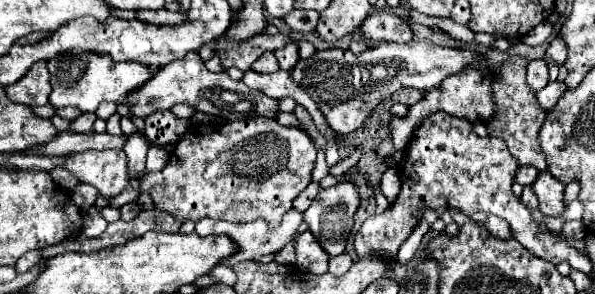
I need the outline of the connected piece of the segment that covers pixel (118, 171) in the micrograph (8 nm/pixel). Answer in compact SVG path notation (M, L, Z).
M89 149L83 153L69 153L63 167L81 183L93 185L99 195L107 199L119 195L131 181L123 149Z

